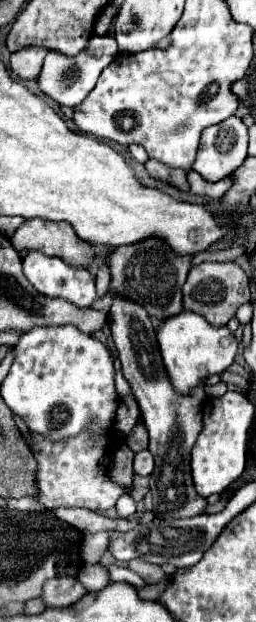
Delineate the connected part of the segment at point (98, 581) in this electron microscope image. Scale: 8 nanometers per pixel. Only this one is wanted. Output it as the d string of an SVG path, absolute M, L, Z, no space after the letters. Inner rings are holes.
M86 564L80 572L78 572L78 582L82 582L82 586L86 586L88 592L98 592L108 584L108 574L104 570L104 566L100 564Z

